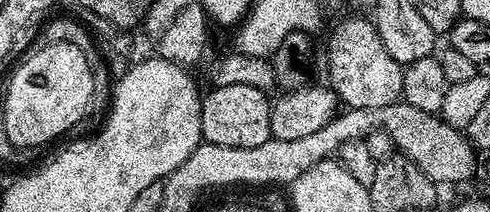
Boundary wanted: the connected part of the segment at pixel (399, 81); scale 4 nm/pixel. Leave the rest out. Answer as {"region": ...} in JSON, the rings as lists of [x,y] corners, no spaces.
{"region":[[[347,17],[335,30],[331,33],[331,42],[327,45],[327,77],[330,88],[334,89],[336,97],[346,108],[349,109],[372,109],[373,107],[389,107],[394,105],[396,101],[400,100],[403,95],[403,70],[404,66],[397,63],[397,59],[393,59],[393,55],[389,55],[389,51],[385,51],[385,43],[381,43],[381,35],[377,35],[375,30],[374,20],[363,17]]]}

